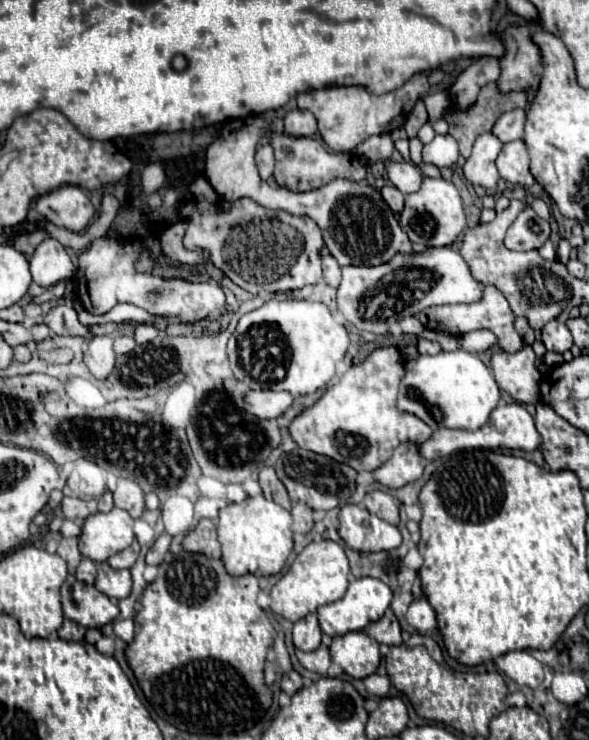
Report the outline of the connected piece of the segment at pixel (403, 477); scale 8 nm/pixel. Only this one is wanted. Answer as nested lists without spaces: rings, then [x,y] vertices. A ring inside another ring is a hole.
[[[401,443],[393,451],[391,459],[373,471],[373,477],[377,483],[381,483],[389,489],[399,489],[399,487],[405,487],[407,483],[419,479],[421,473],[423,473],[423,463],[421,463],[417,445]]]

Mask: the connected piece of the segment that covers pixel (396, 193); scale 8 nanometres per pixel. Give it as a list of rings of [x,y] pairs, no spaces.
[[[385,185],[385,187],[381,189],[381,195],[383,195],[385,203],[391,207],[391,211],[393,211],[395,215],[399,215],[399,213],[403,211],[403,199],[405,199],[405,195],[403,195],[397,187]]]

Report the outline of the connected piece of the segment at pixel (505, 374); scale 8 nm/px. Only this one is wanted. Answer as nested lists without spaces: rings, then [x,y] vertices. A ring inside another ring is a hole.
[[[525,345],[517,353],[495,351],[491,355],[491,371],[493,377],[505,393],[509,393],[519,403],[539,403],[539,371],[537,371],[537,355],[531,345]]]

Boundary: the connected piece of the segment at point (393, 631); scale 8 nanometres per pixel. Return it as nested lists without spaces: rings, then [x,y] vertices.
[[[387,609],[387,613],[379,621],[369,623],[365,627],[365,633],[383,645],[389,645],[389,647],[401,645],[401,627],[391,609]]]

